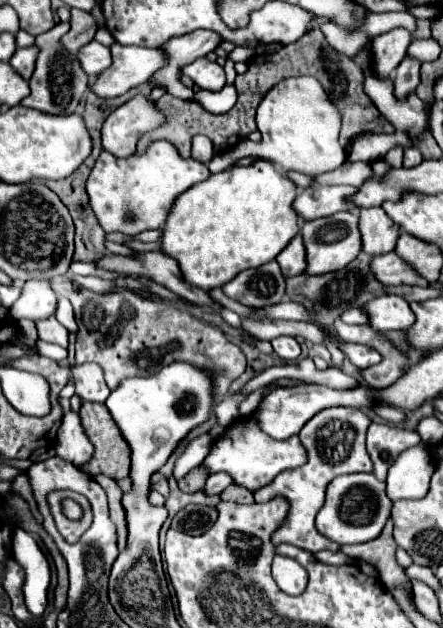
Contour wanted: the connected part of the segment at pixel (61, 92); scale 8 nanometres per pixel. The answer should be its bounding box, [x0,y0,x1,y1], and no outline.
[22,23,88,113]

